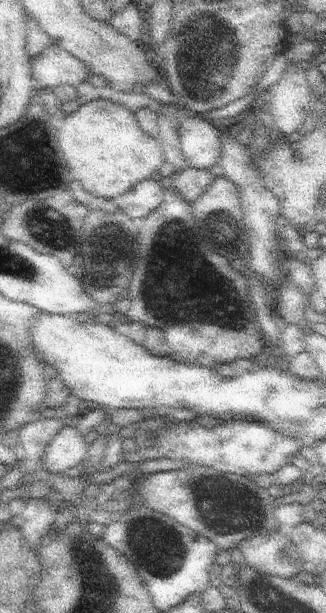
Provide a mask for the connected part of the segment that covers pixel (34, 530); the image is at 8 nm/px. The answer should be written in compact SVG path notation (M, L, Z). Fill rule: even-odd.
M35 494L35 500L27 502L23 512L21 512L21 518L23 518L23 526L19 528L23 538L25 538L25 544L37 552L37 546L41 542L43 536L47 536L47 532L51 530L53 522L57 520L57 512L61 510L61 506L57 506L49 496L43 500Z

